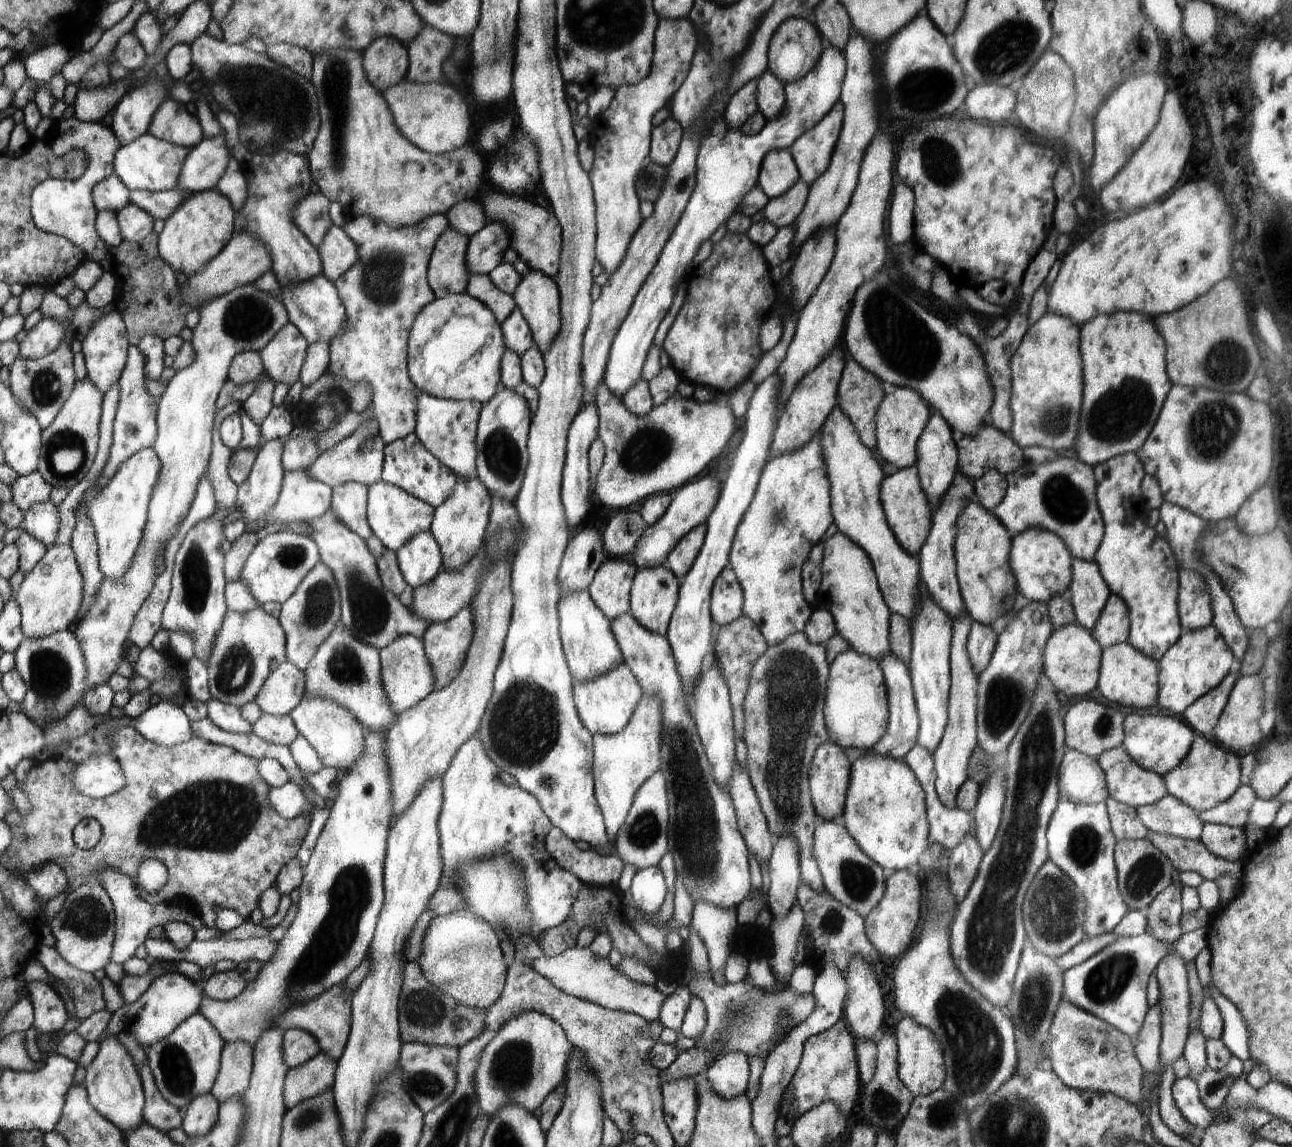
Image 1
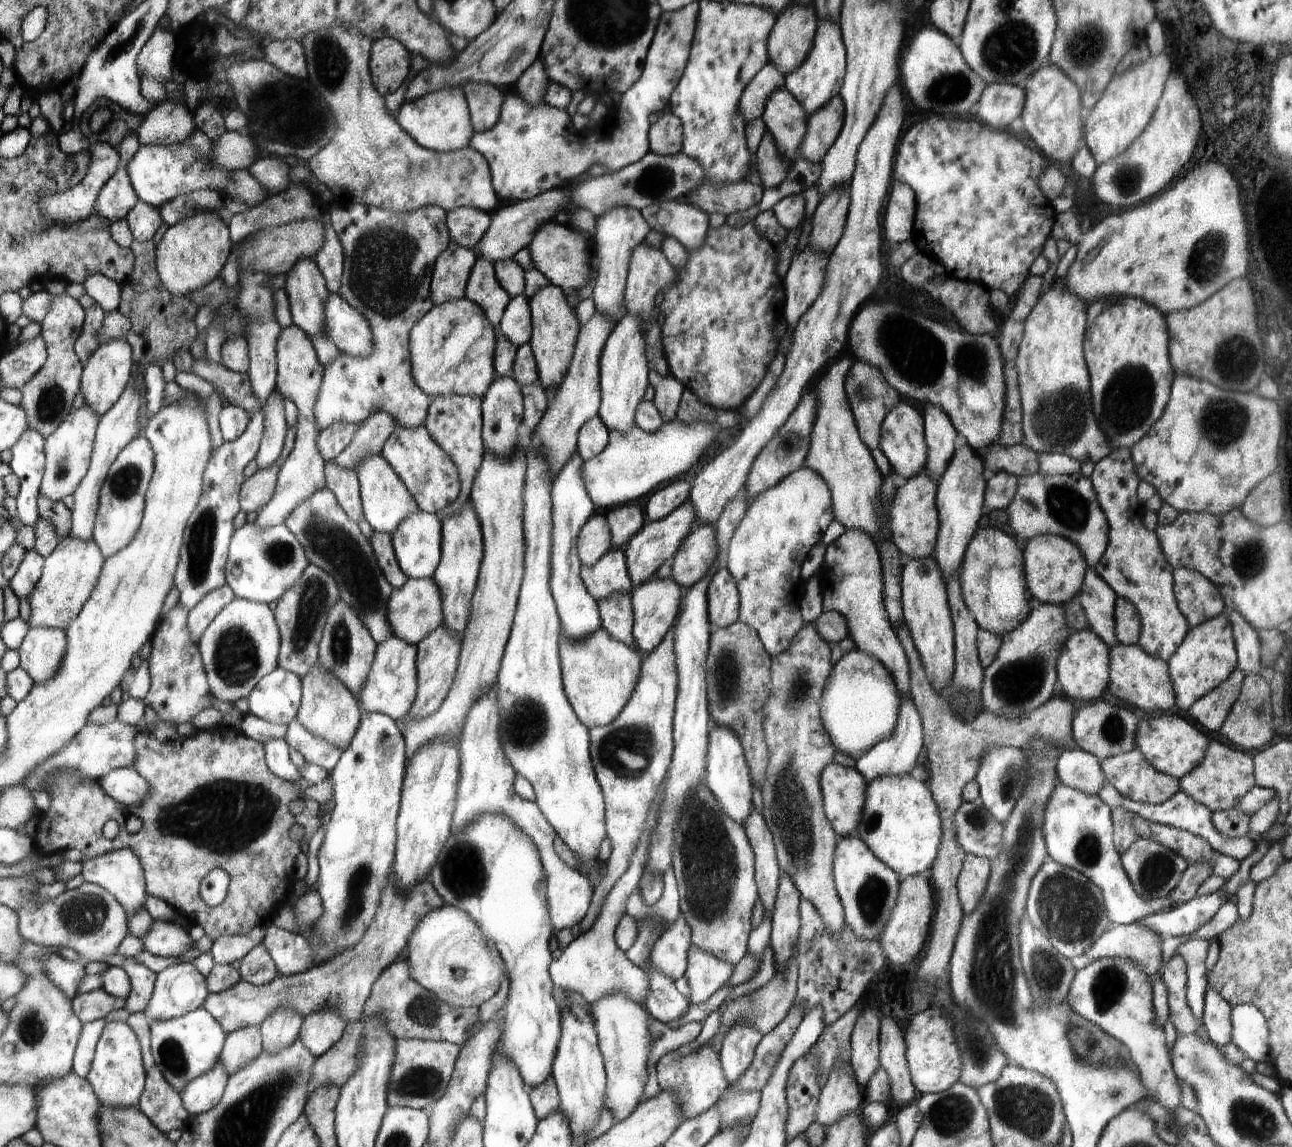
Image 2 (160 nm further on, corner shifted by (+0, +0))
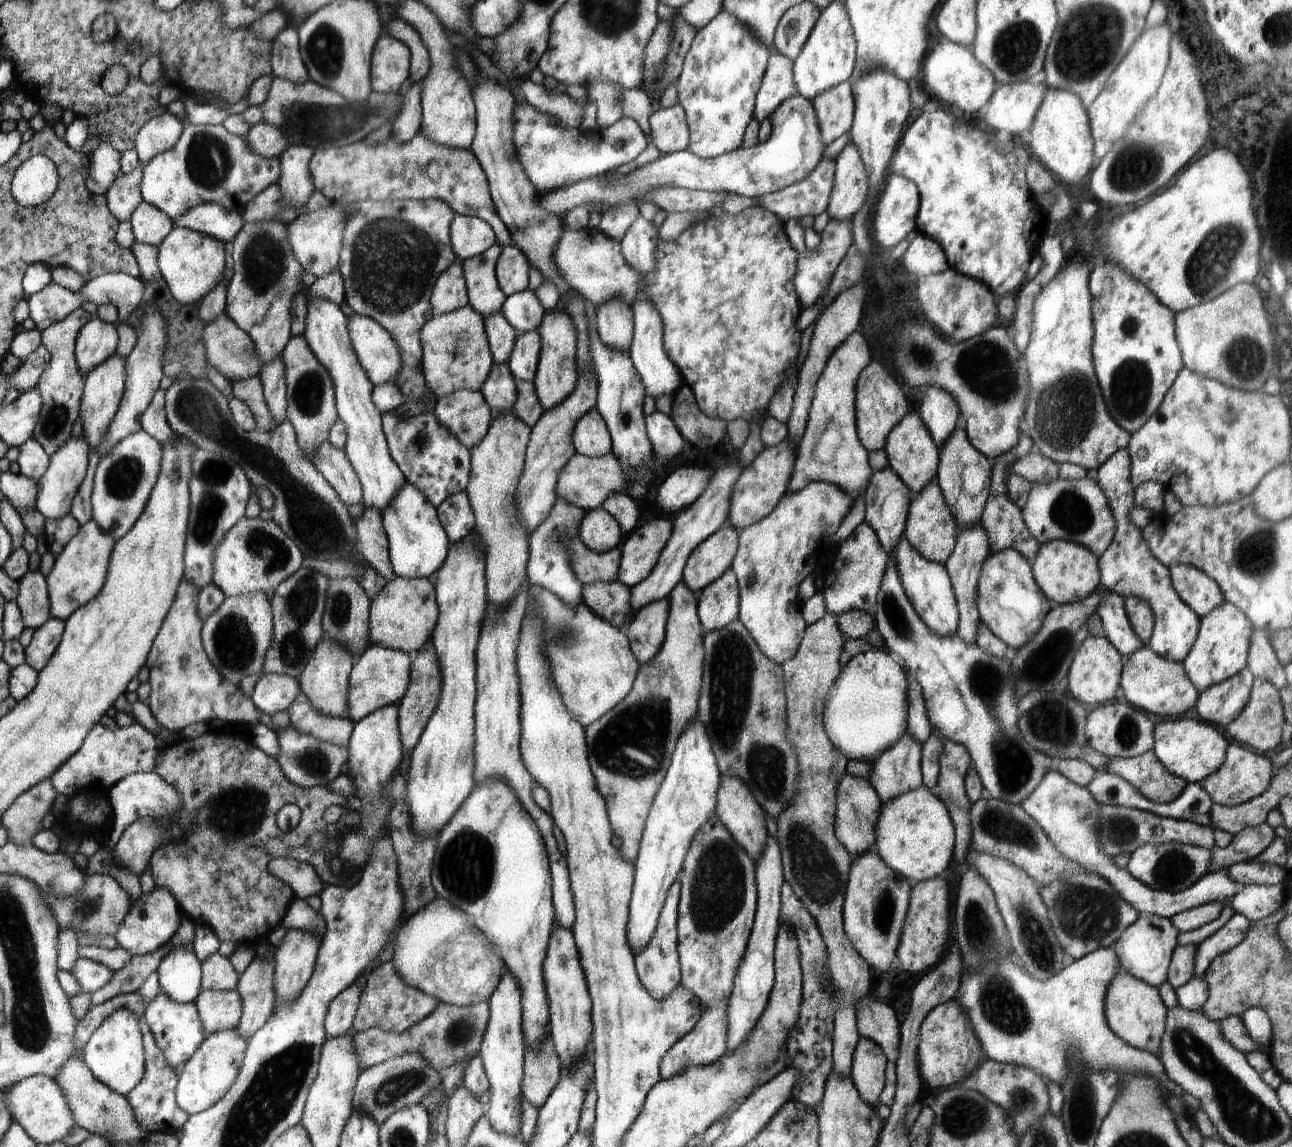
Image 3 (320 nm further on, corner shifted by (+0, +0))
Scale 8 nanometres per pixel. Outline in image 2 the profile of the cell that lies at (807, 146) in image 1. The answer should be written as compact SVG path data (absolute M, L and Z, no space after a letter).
M838 94L824 107L814 111L808 120L808 132L799 147L799 157L821 162L837 140L844 122L844 101Z

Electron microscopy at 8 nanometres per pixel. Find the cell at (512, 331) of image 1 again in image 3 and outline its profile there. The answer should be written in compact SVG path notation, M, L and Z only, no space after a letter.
M529 288L506 298L501 311L520 335L537 330L546 313L536 293Z

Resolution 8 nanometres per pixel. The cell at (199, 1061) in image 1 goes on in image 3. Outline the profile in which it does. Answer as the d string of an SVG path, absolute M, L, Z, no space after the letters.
M160 992L147 1004L142 1018L150 1027L157 1047L165 1054L167 1063L178 1072L205 1040L204 1025L201 1023L197 1005L193 1002L179 1003L166 993Z

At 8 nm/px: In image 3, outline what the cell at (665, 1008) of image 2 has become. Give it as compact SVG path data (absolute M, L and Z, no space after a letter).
M675 882L666 894L657 924L657 932L652 936L649 946L634 957L635 969L646 991L655 999L668 996L676 986L681 984L681 970L677 953L677 908L680 898L681 883Z

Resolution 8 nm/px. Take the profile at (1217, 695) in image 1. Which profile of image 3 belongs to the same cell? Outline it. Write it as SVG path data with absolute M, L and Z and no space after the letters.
M1246 666L1238 674L1199 692L1196 712L1213 726L1227 727L1247 705L1254 676Z

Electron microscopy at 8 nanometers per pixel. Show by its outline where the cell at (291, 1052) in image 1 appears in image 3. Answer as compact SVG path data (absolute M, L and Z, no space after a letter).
M365 982L352 984L330 1004L325 1020L328 1038L344 1035L352 1030L365 986Z

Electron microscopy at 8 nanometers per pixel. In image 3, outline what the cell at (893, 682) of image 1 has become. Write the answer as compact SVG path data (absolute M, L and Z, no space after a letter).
M906 732L894 746L872 762L873 768L868 780L882 804L924 786L920 771L921 750L920 743Z

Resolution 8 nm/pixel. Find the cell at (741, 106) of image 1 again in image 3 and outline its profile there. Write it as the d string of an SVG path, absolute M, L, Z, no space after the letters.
M777 50L770 53L769 68L757 95L755 115L760 122L768 119L786 99L798 95L793 76L794 61Z

